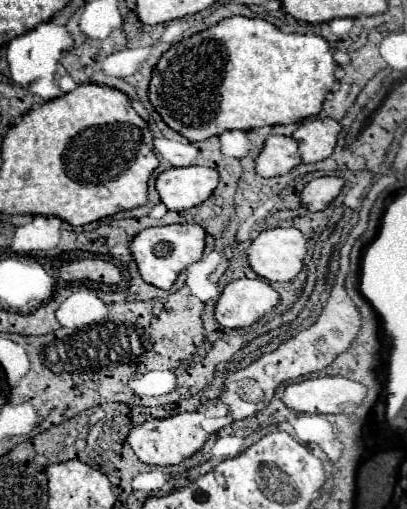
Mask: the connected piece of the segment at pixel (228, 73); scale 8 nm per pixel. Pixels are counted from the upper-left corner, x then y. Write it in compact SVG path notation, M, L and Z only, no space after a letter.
M233 16L171 46L157 62L149 82L149 102L163 122L187 140L207 140L227 130L293 124L321 112L325 94L335 82L335 60L329 42L315 34L283 34L261 18Z

